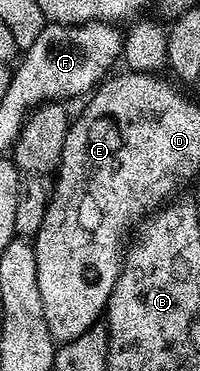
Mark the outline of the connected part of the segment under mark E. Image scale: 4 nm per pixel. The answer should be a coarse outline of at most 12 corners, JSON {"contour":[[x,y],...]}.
{"contour":[[163,74],[105,78],[71,120],[38,293],[57,344],[105,314],[124,230],[161,206]]}

